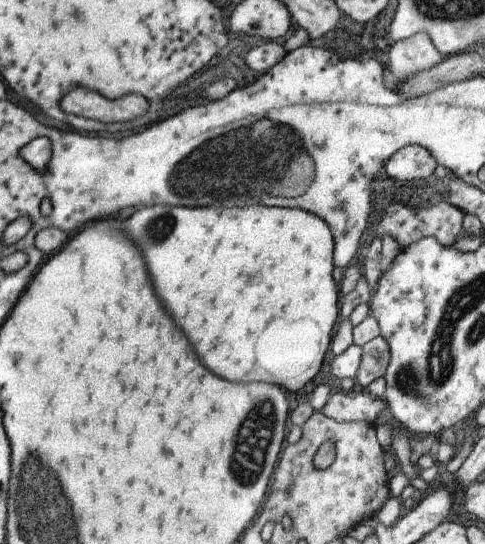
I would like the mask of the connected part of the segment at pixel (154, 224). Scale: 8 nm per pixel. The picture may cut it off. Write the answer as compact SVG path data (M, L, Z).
M149 206L135 212L125 222L127 234L141 248L149 274L155 276L155 292L165 308L175 318L177 326L183 328L199 358L217 376L231 382L273 382L290 392L302 389L321 370L325 354L331 344L333 326L339 318L339 290L333 279L335 241L331 229L320 216L298 208L269 208L269 206L244 206L242 208L173 208L173 206Z

